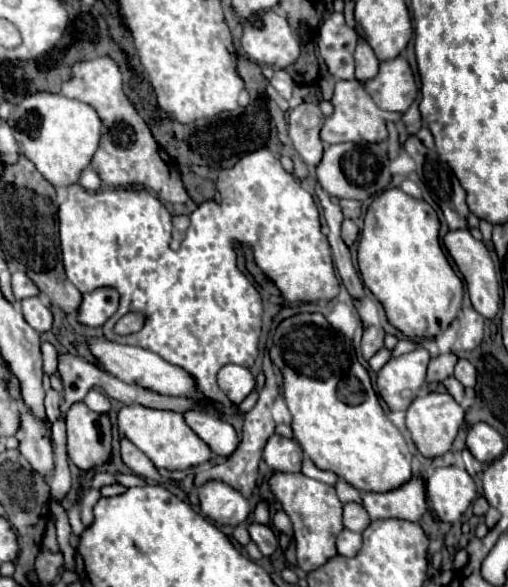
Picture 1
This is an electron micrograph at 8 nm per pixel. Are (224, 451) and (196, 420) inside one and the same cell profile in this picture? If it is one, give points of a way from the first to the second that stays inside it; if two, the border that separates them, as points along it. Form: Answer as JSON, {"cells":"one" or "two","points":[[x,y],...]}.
{"cells":"one","points":[[222,436],[210,422]]}

